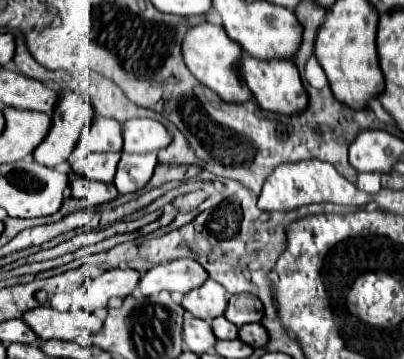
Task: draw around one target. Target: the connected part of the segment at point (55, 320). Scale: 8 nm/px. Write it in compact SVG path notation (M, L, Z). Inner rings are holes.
M47 306L25 312L23 320L41 340L75 340L81 334L95 334L101 328L101 322L85 310L59 312Z

